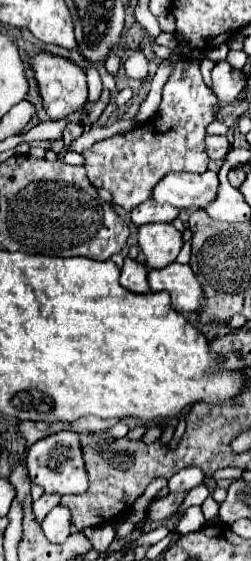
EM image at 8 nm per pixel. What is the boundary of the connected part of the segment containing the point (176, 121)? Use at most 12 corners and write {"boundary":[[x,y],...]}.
{"boundary":[[182,58],[154,120],[82,152],[132,210],[170,170],[206,172],[218,98]]}

